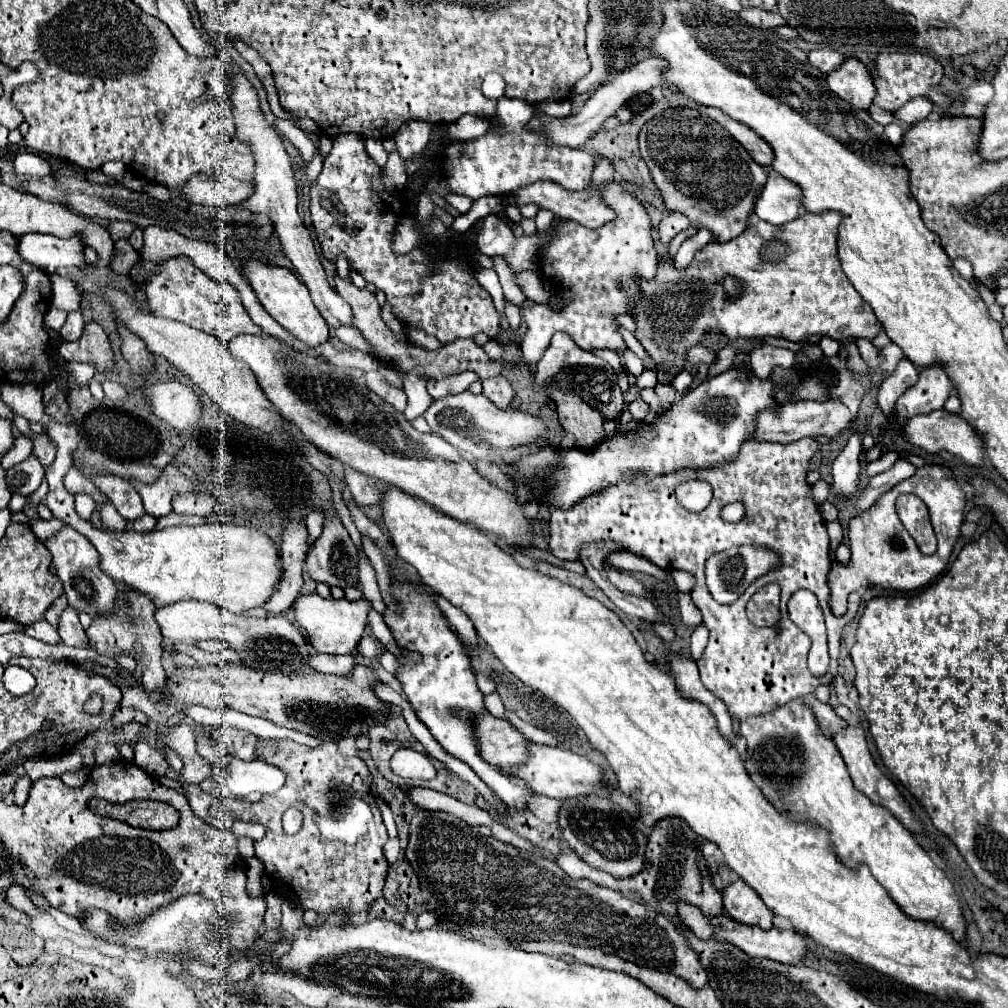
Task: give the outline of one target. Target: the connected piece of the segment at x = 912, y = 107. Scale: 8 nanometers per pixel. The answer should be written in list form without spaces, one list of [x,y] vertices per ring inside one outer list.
[[[914,98],[910,100],[902,110],[894,112],[902,122],[908,122],[908,124],[914,124],[914,122],[920,122],[924,120],[928,114],[930,114],[930,100],[928,98]]]

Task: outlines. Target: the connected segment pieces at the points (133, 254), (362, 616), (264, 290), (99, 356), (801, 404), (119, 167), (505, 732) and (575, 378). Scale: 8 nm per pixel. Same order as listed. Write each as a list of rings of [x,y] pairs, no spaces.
[[[120,238],[120,240],[116,242],[116,258],[114,258],[112,268],[114,268],[116,272],[120,272],[120,274],[128,274],[130,264],[134,264],[134,262],[138,260],[138,256],[140,256],[140,252],[136,252],[136,250],[132,248],[132,244],[128,242],[128,238]]]
[[[308,594],[308,596],[298,596],[294,602],[294,614],[296,622],[308,632],[308,638],[312,646],[318,652],[326,654],[348,654],[356,648],[364,634],[364,626],[368,624],[366,616],[372,610],[372,604],[366,598],[360,600],[346,600],[346,598],[322,598],[318,594]]]
[[[248,260],[244,262],[244,276],[250,282],[252,290],[256,292],[260,304],[266,308],[266,312],[290,334],[294,334],[300,342],[312,348],[328,342],[330,338],[328,324],[322,320],[322,316],[318,316],[318,310],[314,308],[314,304],[310,304],[310,294],[306,292],[306,286],[298,282],[298,278],[288,268],[268,266],[258,260]]]
[[[94,320],[84,324],[82,336],[78,340],[60,344],[60,356],[74,362],[88,362],[100,374],[108,374],[116,364],[108,336],[102,330],[102,326]]]
[[[798,400],[790,402],[784,406],[778,406],[774,412],[772,410],[762,410],[756,416],[756,428],[752,434],[752,440],[758,442],[794,442],[804,436],[838,436],[846,428],[850,428],[852,416],[850,410],[846,408],[844,402],[840,400],[826,400],[826,402],[814,402],[814,400]]]
[[[121,161],[107,162],[101,167],[101,171],[108,177],[122,178],[126,174],[126,166]]]
[[[488,712],[486,716],[478,716],[478,742],[482,758],[502,770],[510,770],[512,764],[528,760],[530,740],[508,720],[494,718]]]
[[[556,332],[550,346],[542,354],[540,362],[536,364],[536,370],[532,372],[532,388],[534,392],[548,392],[556,388],[556,390],[578,394],[588,404],[598,406],[600,414],[608,420],[616,420],[624,412],[624,396],[618,388],[614,368],[606,360],[598,358],[596,354],[576,346],[576,342],[564,332]]]

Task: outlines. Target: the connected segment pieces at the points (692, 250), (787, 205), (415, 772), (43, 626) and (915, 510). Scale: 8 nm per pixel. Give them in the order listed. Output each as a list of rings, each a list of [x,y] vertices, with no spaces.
[[[698,230],[694,236],[686,238],[675,254],[673,260],[678,270],[685,269],[692,261],[694,254],[710,242],[712,234],[708,230]]]
[[[772,174],[758,196],[754,214],[770,224],[782,226],[802,212],[802,188],[780,174]]]
[[[404,748],[394,752],[392,756],[392,770],[394,774],[402,776],[402,778],[422,778],[422,780],[432,780],[436,776],[436,768],[432,766],[432,762],[412,750],[412,748]]]
[[[40,620],[40,622],[34,622],[34,624],[26,626],[26,634],[32,636],[32,638],[38,638],[42,642],[50,642],[50,644],[58,642],[56,628],[52,624],[48,624],[46,620]]]
[[[906,494],[896,500],[896,512],[910,532],[910,536],[916,540],[918,548],[924,554],[934,554],[936,552],[936,534],[930,524],[930,514],[926,504],[912,494]]]

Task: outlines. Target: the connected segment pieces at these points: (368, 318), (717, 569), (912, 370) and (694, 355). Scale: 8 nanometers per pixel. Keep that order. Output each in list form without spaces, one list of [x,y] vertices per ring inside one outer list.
[[[336,276],[336,286],[334,286],[340,296],[352,306],[352,312],[354,312],[354,324],[358,324],[358,330],[364,338],[368,338],[380,352],[380,358],[384,358],[386,362],[390,364],[396,364],[400,366],[404,372],[418,372],[426,378],[442,378],[442,376],[448,376],[448,374],[458,374],[458,372],[466,372],[466,370],[474,370],[480,374],[480,378],[490,378],[490,376],[496,376],[504,364],[514,364],[518,360],[518,352],[516,352],[516,346],[512,344],[506,358],[502,362],[492,362],[488,360],[488,356],[484,354],[484,350],[480,346],[476,346],[470,338],[466,340],[456,340],[456,342],[450,342],[448,346],[444,346],[440,352],[428,352],[424,348],[418,348],[414,344],[406,344],[406,342],[400,342],[394,338],[394,334],[390,332],[390,328],[382,322],[380,318],[380,306],[378,306],[378,300],[372,292],[368,292],[366,288],[356,288],[352,282],[348,280],[342,280]]]
[[[734,546],[730,550],[724,550],[724,552],[718,552],[714,556],[708,558],[706,562],[706,584],[708,584],[708,590],[710,594],[714,596],[716,602],[722,602],[722,604],[732,604],[736,602],[744,590],[762,574],[778,568],[780,564],[780,558],[778,558],[778,552],[774,552],[772,548],[758,548],[758,546]]]
[[[902,358],[898,362],[896,370],[882,382],[882,386],[878,390],[876,402],[878,402],[878,408],[882,410],[882,414],[890,416],[892,410],[894,410],[896,400],[906,392],[906,388],[914,386],[916,382],[918,382],[918,370],[916,370],[916,366],[910,360]]]
[[[694,346],[694,348],[690,348],[690,350],[686,352],[686,356],[688,356],[688,362],[690,362],[694,368],[700,368],[702,364],[708,366],[708,364],[712,364],[714,358],[716,358],[716,354],[714,354],[712,350],[708,350],[706,346]]]

